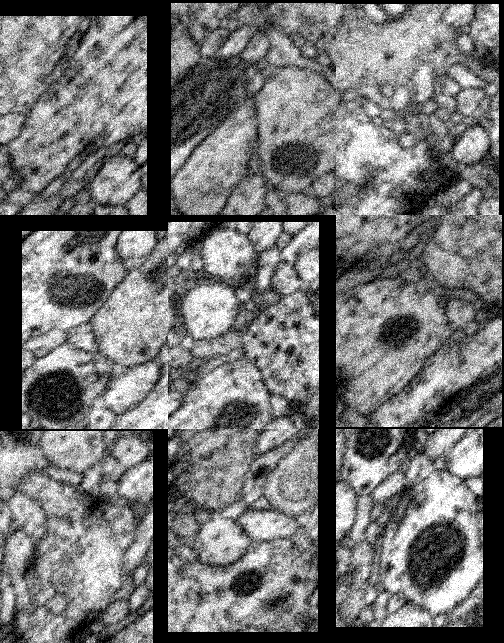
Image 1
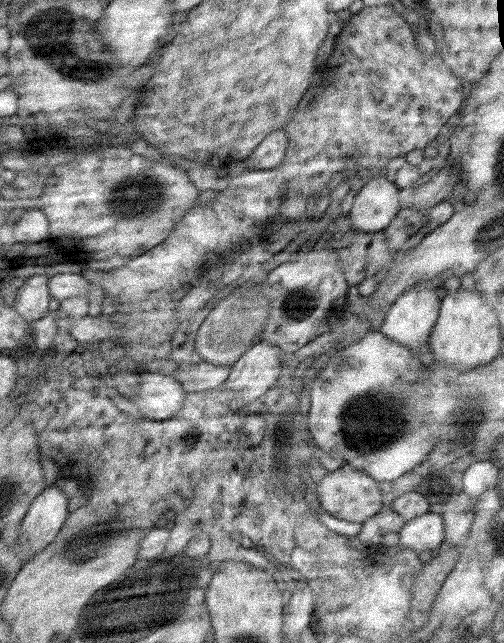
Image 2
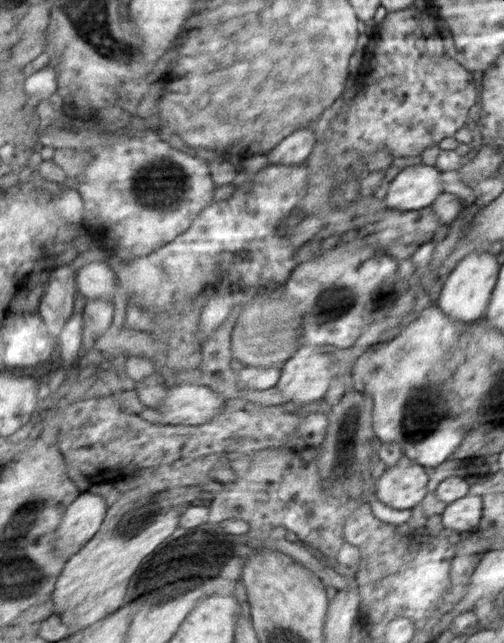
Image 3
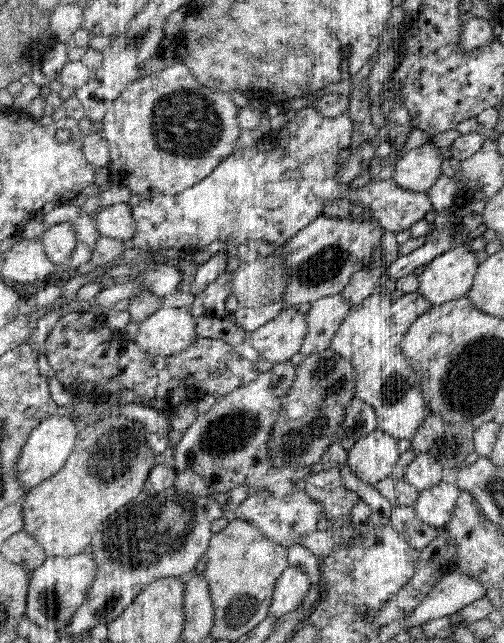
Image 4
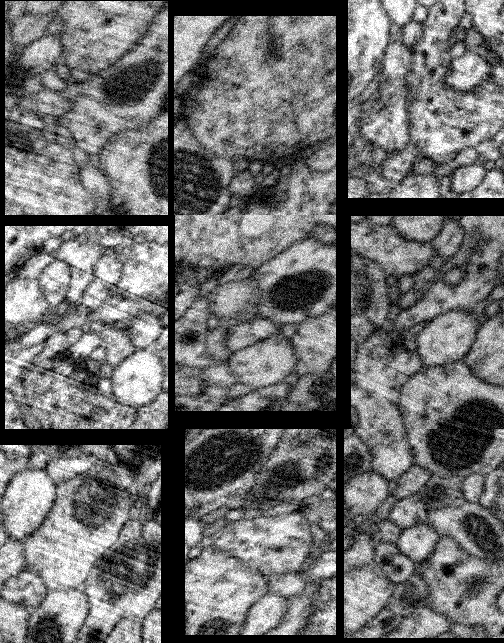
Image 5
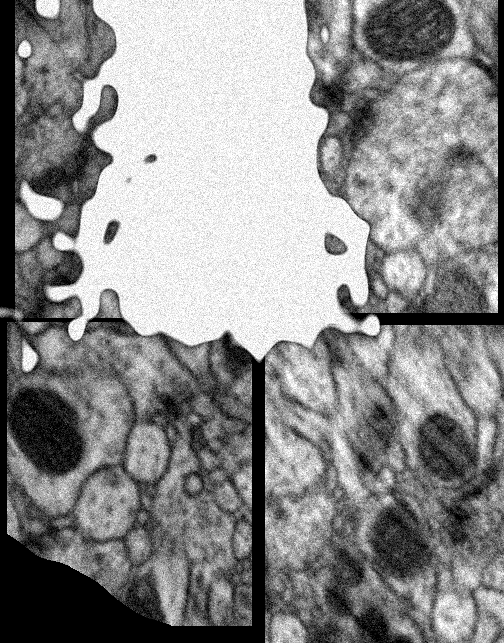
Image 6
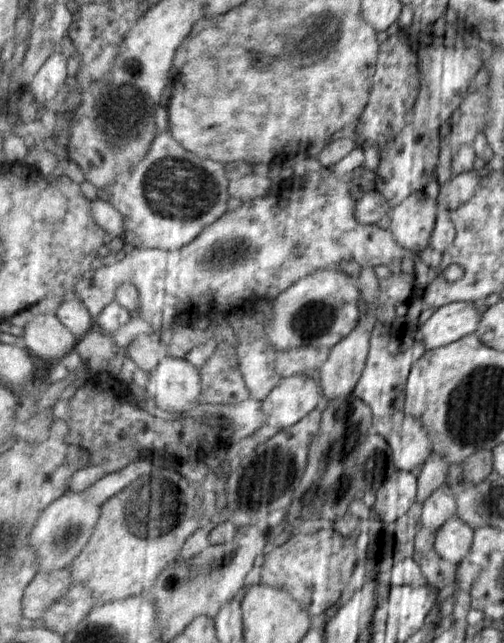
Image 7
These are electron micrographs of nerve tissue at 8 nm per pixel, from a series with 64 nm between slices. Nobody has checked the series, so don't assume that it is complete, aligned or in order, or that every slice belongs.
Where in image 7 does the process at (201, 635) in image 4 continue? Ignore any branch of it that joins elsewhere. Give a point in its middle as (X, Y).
(230, 622)

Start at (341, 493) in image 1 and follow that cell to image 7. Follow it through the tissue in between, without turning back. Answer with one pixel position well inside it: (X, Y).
(297, 398)

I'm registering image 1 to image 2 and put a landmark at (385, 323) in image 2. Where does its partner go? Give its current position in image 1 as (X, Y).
(447, 459)

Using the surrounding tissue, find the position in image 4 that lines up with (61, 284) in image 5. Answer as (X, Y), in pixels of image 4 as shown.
(64, 248)

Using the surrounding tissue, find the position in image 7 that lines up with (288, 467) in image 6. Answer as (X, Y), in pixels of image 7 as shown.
(273, 616)

